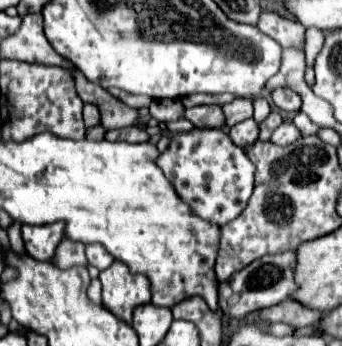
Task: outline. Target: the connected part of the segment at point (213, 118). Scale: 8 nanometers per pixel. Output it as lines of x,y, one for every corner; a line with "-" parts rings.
195,106
185,110
185,118
191,120
197,128
223,128
225,114
221,106

